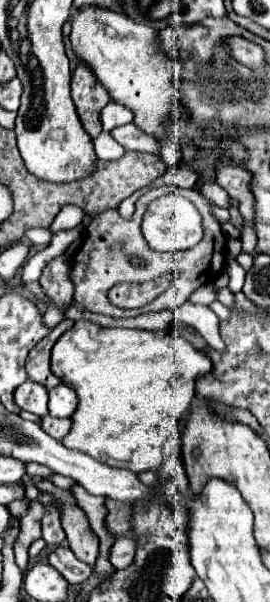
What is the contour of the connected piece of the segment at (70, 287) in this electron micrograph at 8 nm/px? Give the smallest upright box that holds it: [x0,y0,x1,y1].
[38,255,74,329]

